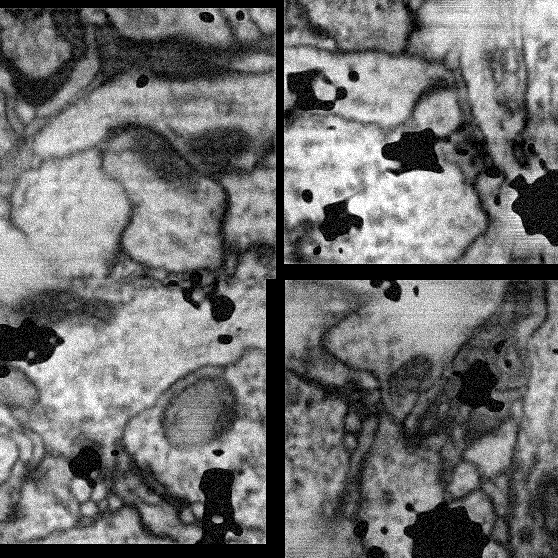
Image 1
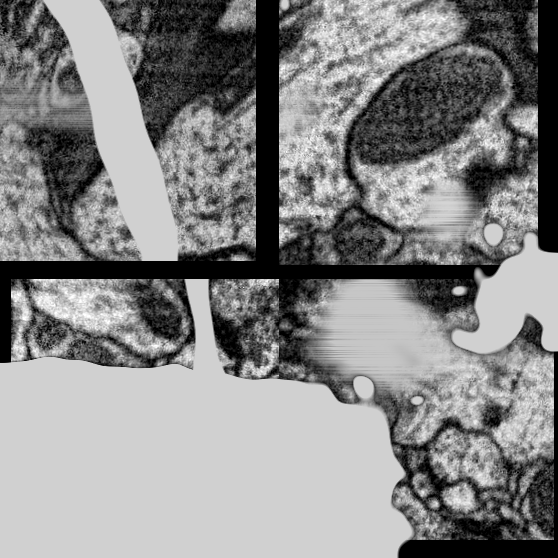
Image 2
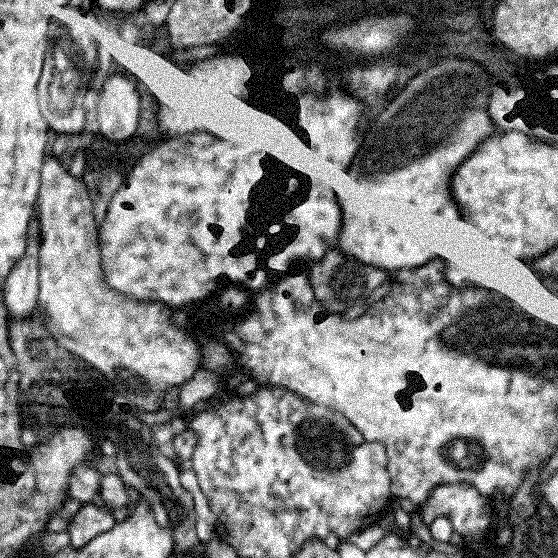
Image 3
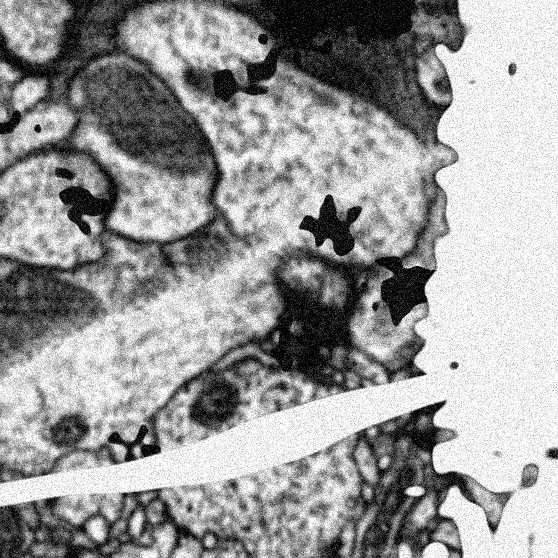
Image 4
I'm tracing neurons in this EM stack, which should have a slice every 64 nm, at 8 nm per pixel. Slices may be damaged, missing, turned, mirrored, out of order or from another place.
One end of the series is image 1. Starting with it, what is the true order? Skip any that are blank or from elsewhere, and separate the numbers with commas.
1, 3, 4, 2

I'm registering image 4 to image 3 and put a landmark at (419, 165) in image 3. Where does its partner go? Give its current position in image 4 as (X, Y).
(154, 168)

